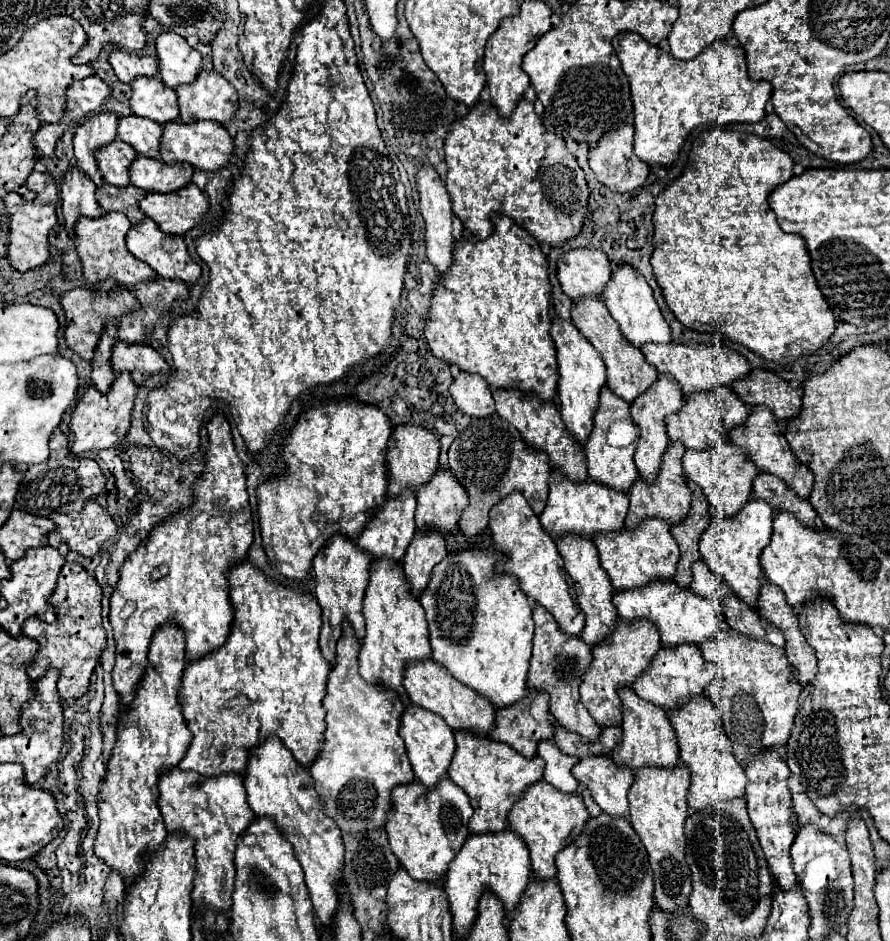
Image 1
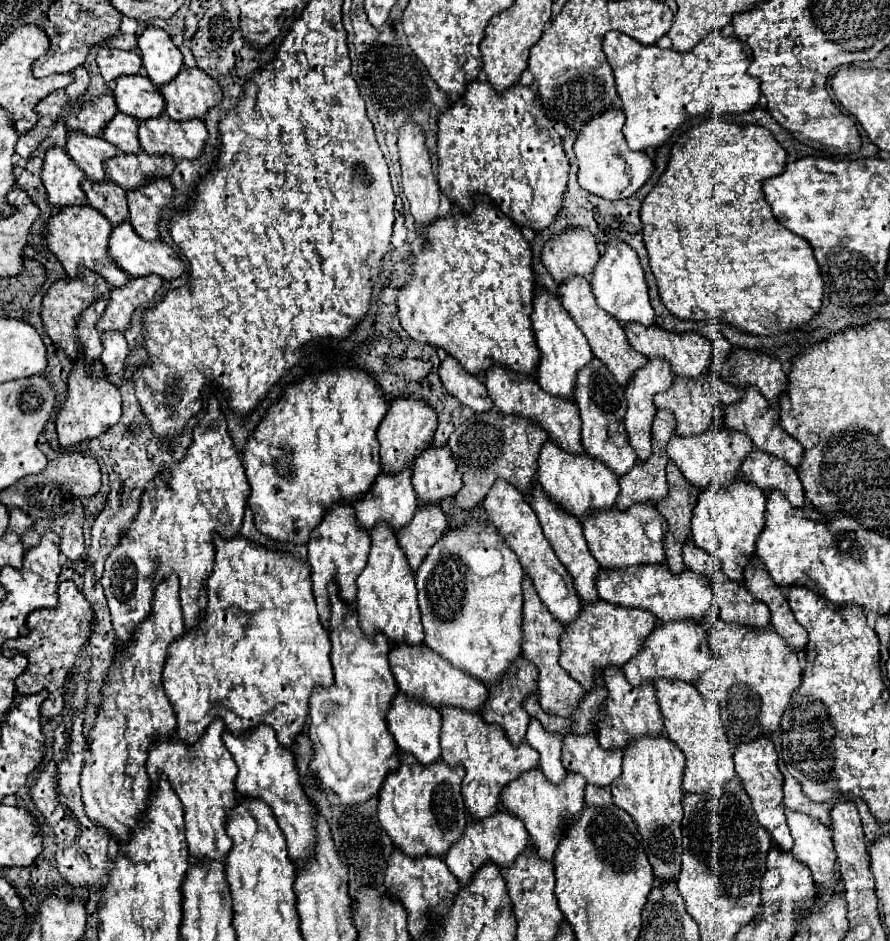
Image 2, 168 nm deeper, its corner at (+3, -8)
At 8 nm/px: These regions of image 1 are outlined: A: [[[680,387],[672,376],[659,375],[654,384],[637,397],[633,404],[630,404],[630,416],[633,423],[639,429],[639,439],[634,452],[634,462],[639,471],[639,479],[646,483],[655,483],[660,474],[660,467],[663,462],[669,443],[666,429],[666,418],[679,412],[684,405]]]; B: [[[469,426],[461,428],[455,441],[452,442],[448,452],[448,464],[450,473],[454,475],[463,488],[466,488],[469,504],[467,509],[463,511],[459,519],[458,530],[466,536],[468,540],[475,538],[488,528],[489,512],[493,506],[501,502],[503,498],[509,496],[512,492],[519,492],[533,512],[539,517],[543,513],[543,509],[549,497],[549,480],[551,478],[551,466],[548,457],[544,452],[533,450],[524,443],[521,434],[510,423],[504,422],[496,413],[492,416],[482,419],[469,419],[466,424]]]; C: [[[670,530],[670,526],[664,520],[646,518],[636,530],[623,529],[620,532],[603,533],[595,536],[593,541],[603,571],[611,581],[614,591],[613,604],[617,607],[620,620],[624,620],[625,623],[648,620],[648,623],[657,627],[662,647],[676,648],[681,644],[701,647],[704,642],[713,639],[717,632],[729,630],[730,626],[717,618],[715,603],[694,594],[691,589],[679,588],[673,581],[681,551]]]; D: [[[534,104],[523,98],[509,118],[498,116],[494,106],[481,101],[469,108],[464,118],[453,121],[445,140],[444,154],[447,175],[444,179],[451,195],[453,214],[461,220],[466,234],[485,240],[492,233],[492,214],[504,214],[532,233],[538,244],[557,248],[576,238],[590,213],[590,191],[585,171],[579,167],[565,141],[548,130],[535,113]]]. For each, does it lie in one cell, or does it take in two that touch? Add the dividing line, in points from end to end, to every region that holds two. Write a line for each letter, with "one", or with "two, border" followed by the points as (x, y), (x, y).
A: one
B: one
C: two, border (672, 581), (655, 580), (641, 587), (614, 593)
D: one

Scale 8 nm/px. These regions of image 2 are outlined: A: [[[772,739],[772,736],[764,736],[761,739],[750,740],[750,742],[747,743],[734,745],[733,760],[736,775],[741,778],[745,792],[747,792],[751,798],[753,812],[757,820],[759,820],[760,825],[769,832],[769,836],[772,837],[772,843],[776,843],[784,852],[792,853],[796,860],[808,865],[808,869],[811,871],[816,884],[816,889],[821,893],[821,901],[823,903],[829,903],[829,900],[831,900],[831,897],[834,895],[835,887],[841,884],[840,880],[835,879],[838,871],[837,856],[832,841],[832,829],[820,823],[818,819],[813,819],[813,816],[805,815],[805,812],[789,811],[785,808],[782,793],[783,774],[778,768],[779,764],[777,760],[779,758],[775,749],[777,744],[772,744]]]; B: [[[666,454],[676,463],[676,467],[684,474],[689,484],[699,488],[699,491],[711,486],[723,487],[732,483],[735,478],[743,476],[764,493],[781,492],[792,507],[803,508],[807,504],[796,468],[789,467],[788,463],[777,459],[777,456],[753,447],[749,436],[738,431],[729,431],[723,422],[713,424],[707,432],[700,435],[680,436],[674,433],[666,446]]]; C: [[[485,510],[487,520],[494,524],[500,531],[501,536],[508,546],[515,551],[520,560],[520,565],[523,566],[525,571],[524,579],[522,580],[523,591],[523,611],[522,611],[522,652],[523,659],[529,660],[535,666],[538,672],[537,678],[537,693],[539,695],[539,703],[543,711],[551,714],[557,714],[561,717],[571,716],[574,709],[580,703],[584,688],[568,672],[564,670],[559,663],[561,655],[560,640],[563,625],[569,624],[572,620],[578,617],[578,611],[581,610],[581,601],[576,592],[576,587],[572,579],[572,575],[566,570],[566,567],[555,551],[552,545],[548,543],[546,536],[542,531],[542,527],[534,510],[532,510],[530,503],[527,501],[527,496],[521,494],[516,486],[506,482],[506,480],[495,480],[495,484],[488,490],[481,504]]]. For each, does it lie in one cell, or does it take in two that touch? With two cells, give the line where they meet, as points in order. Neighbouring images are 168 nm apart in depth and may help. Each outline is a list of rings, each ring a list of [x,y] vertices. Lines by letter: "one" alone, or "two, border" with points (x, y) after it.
A: two, border (787, 810), (784, 814), (792, 838), (791, 852)
B: two, border (753, 447), (739, 466), (740, 475)
C: two, border (525, 575), (531, 580), (537, 596), (547, 610), (562, 625)

